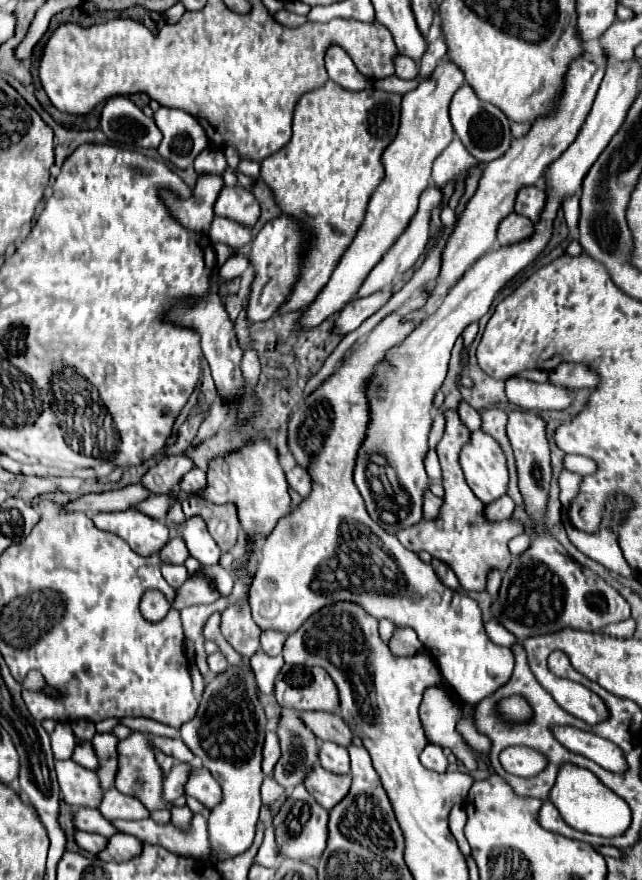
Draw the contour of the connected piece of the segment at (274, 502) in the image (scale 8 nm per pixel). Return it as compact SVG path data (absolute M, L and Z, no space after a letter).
M255 442L241 452L211 460L207 488L199 494L215 504L235 504L247 544L263 544L273 526L291 512L291 496L285 474L281 470L277 452L269 442Z

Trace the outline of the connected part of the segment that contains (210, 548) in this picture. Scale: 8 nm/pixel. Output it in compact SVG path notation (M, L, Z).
M189 518L181 528L179 528L185 544L189 546L189 552L193 558L197 558L203 566L213 566L219 564L221 550L215 544L215 540L209 536L207 526L201 518Z

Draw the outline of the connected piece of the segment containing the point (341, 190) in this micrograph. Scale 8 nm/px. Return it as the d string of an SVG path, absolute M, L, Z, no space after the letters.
M333 80L303 94L297 102L291 142L261 162L261 180L271 186L281 212L309 222L309 230L313 230L301 282L297 282L279 314L313 302L329 282L341 254L349 248L365 218L371 194L383 180L381 154L399 130L399 116L401 94L379 88L351 92Z

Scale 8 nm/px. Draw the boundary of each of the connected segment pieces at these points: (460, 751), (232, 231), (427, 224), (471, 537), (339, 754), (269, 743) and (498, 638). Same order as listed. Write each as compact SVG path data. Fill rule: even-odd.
M435 685L433 688L429 688L427 692L424 692L419 709L421 724L428 742L441 746L441 748L449 748L449 750L465 764L465 768L467 768L469 772L475 772L475 770L477 770L475 752L473 752L473 748L467 744L467 740L457 732L459 720L469 718L471 722L475 722L475 706L469 704L469 702L463 702L463 700L457 696L457 692L455 692L453 688L449 688L449 686L441 688L441 686Z
M221 216L213 218L211 228L209 228L209 236L213 242L227 244L229 248L235 248L235 250L245 248L253 240L251 230L247 226L235 222L235 220L229 220L229 218L221 218Z
M431 184L431 186L421 194L421 198L419 198L419 208L417 208L417 212L415 212L415 216L411 218L411 222L407 224L407 228L403 230L403 234L395 240L395 244L383 254L383 258L377 262L377 266L369 272L369 276L365 278L365 282L361 284L361 288L359 288L359 292L357 292L359 298L369 296L369 294L373 294L373 292L377 292L377 290L387 290L395 280L401 278L401 274L403 274L405 270L409 270L409 268L423 256L425 246L427 246L427 242L429 242L429 232L431 232L431 212L433 212L435 208L441 208L441 206L443 206L443 200L445 200L445 196L443 196L441 188L435 186L435 184Z
M457 408L445 410L443 416L445 416L445 434L437 445L437 456L443 468L443 486L445 486L445 502L441 506L441 514L433 522L421 520L417 526L401 530L397 538L411 552L425 550L433 558L447 562L457 574L463 590L481 592L485 590L485 580L493 568L500 572L505 572L509 568L512 557L508 543L511 538L523 534L525 526L523 522L513 518L505 518L499 522L491 522L485 518L485 504L471 492L459 464L459 452L469 442L471 432L467 428L459 428Z
M323 742L321 746L321 766L333 774L349 774L349 754L347 748L333 742Z
M273 730L267 732L267 738L265 738L265 746L263 746L263 772L265 774L271 774L273 768L279 760L279 742L277 742L277 734Z
M489 620L489 622L485 624L485 630L487 630L489 638L491 638L495 644L499 644L499 646L513 646L513 644L519 642L509 630L505 630L505 628L503 628L499 622L495 622L495 620Z

